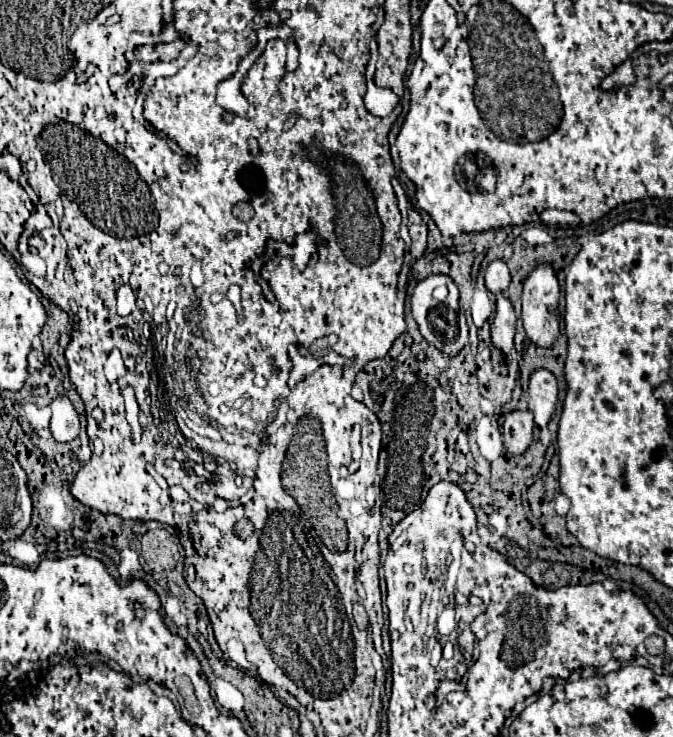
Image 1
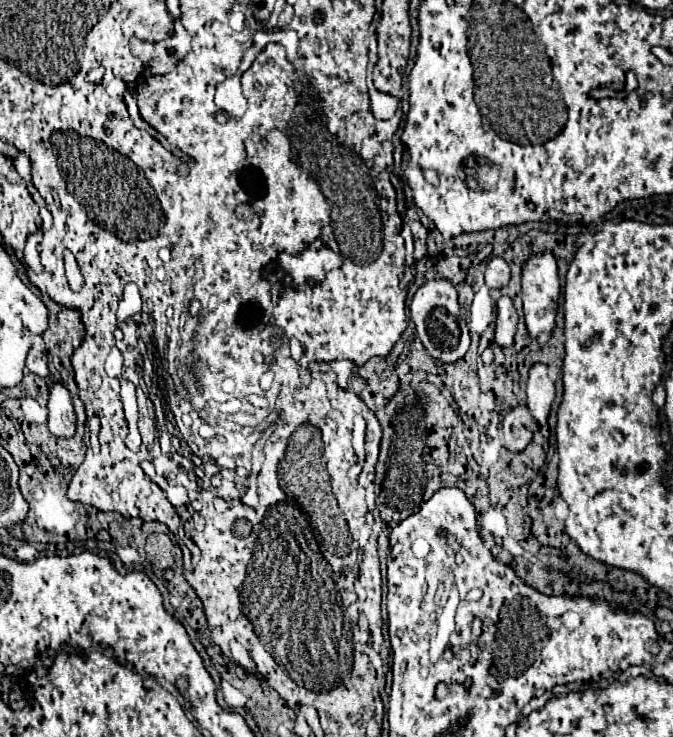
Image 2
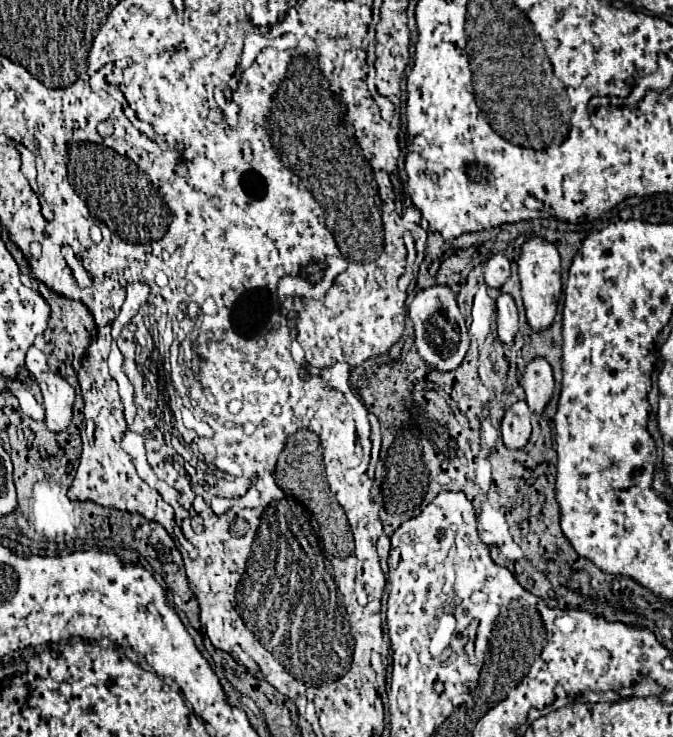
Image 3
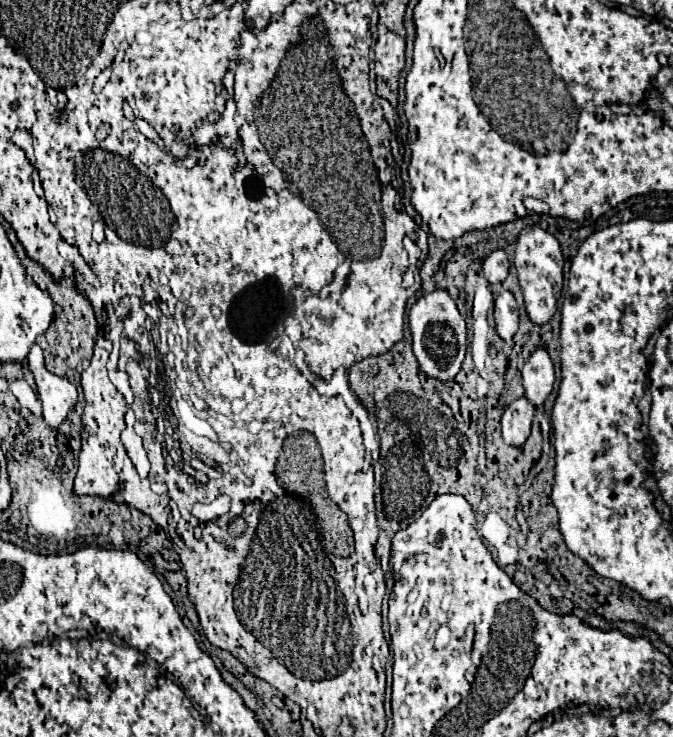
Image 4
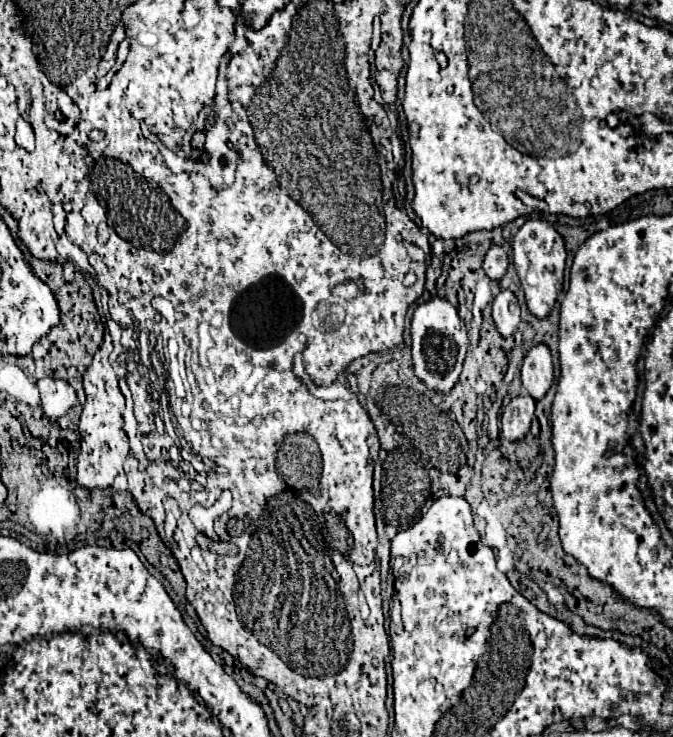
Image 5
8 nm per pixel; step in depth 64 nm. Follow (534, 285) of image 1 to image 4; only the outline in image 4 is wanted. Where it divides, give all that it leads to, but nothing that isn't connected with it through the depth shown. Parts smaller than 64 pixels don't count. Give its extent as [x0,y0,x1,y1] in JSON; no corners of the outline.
[514,224,564,324]

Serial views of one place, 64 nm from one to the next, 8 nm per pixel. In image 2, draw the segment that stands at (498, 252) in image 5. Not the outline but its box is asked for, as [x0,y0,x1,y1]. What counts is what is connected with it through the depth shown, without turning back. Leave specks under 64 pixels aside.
[486,256,510,288]

